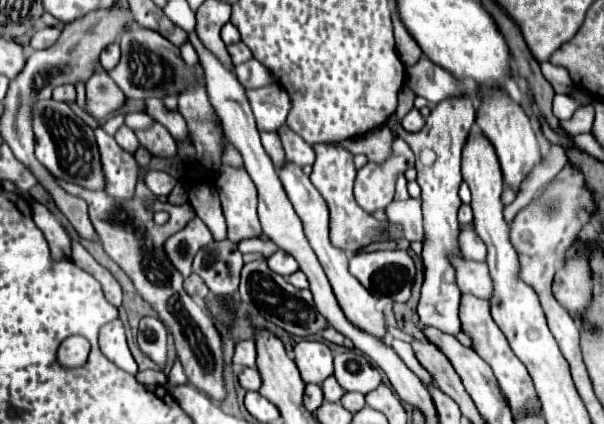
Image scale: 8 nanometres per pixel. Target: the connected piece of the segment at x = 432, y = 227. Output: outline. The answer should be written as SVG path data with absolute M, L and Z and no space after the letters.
M468 97L462 99L446 99L438 103L430 119L426 121L424 129L418 133L408 133L402 131L396 113L390 115L386 125L402 137L414 151L416 155L416 171L418 171L418 185L422 189L422 213L424 213L424 241L422 241L422 261L424 261L424 285L422 285L422 295L418 303L418 315L420 323L426 327L434 327L440 333L450 333L458 335L460 333L460 317L458 317L458 307L460 307L460 289L456 283L456 269L450 261L450 257L460 257L460 223L458 223L458 207L460 207L460 197L458 197L458 187L462 183L462 173L460 173L460 159L462 159L462 149L466 145L466 139L470 135L470 129L476 121L476 111L472 107L472 101Z

